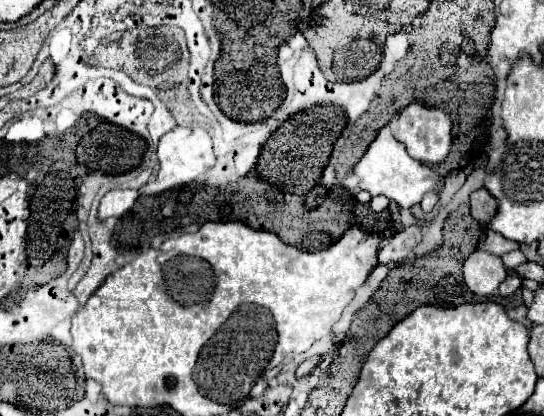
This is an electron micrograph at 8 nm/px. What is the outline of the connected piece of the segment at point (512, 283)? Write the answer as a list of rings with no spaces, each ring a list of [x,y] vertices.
[[[509,274],[509,276],[507,276],[503,282],[501,282],[499,292],[501,292],[503,296],[511,296],[511,294],[513,294],[513,292],[515,292],[519,286],[521,286],[521,278],[519,278],[519,276],[515,276],[515,274],[513,274],[513,276]]]

